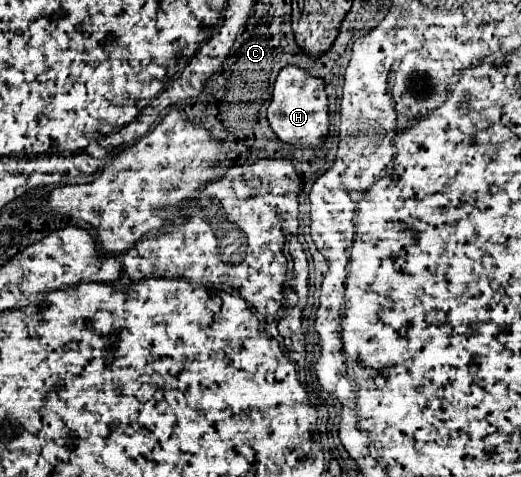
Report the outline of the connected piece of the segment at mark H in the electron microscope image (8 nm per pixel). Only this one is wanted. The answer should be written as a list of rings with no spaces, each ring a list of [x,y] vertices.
[[[298,65],[282,67],[268,105],[268,123],[272,131],[286,143],[300,143],[304,147],[320,145],[328,133],[328,97],[324,79],[308,73]]]

